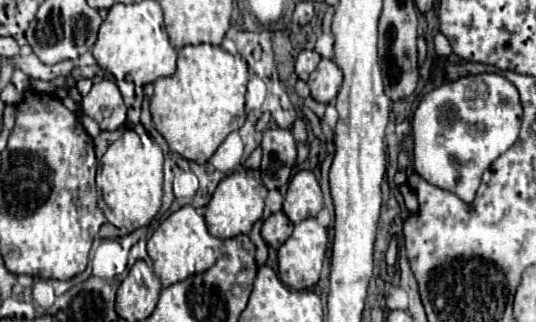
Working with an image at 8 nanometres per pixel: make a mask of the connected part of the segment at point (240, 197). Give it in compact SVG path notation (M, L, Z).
M236 168L232 174L228 174L216 188L216 192L212 194L208 206L206 206L206 226L208 232L216 238L232 238L238 234L248 234L254 226L254 222L258 222L262 218L262 210L264 210L264 200L266 200L266 186L262 184L260 172L258 170L250 170L250 168Z

